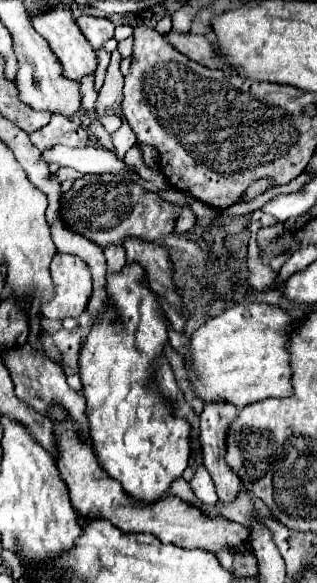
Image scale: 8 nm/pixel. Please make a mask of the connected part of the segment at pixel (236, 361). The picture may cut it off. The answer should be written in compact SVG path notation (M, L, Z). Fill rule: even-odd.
M236 304L230 310L222 312L220 316L208 320L202 324L192 340L190 340L190 350L192 350L192 364L196 370L196 384L194 390L204 402L214 402L214 400L224 400L230 404L236 404L238 410L242 410L248 404L260 402L264 398L284 398L294 394L292 386L292 368L290 368L290 332L294 330L294 324L298 320L290 316L290 312L282 310L280 306L272 304Z

